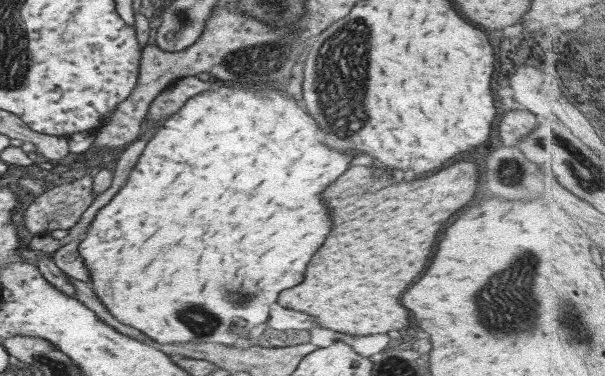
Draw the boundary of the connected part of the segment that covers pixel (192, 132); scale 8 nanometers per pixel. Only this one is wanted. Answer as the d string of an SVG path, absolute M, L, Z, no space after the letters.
M229 82L214 83L212 90L189 98L181 109L167 117L146 142L143 152L129 172L127 182L101 210L97 210L84 232L83 240L77 245L77 254L80 254L90 278L90 287L107 312L121 324L131 326L143 332L147 338L153 338L153 342L165 345L214 342L232 346L237 338L245 338L253 326L266 322L269 306L277 300L277 294L301 282L307 260L323 244L329 232L329 216L319 200L319 192L347 170L353 156L353 152L339 154L337 150L327 148L315 138L315 132L315 122L303 110L299 110L293 98L273 88L267 88L267 92L255 92L249 86L241 87Z

